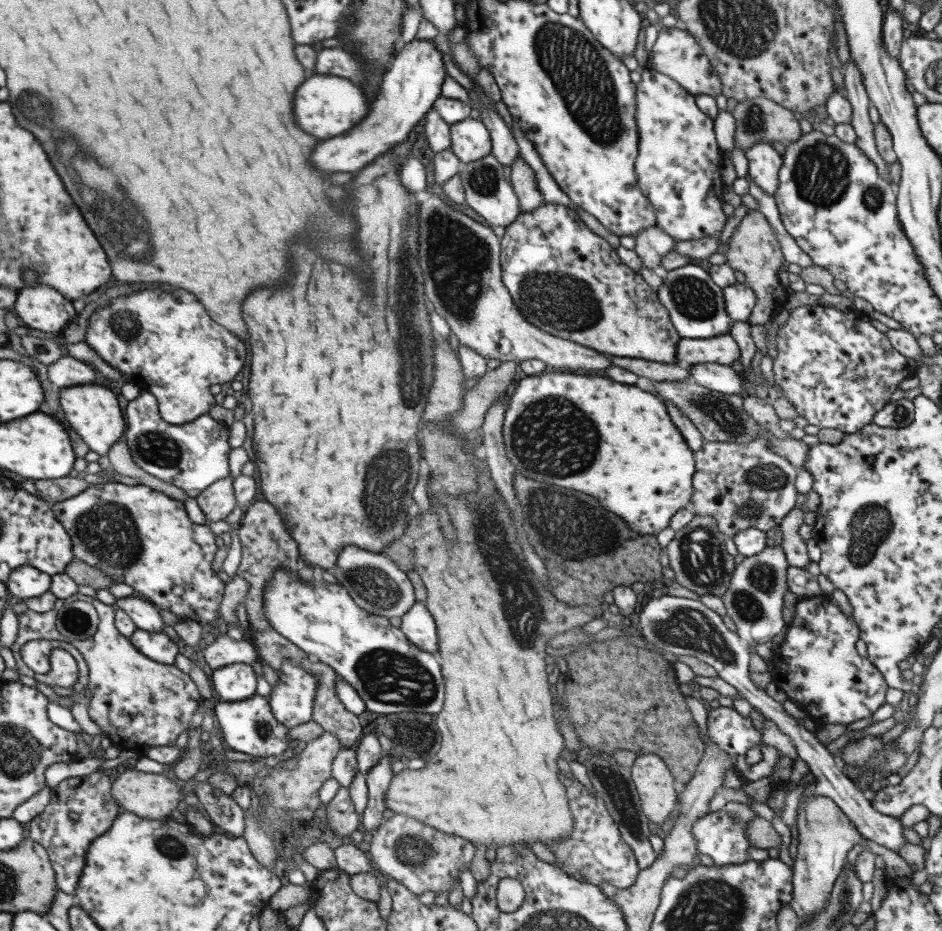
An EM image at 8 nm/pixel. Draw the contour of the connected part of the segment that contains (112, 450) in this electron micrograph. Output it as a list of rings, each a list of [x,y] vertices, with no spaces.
[[[117,441],[109,447],[106,452],[106,457],[109,460],[110,466],[117,474],[123,474],[123,476],[129,476],[137,480],[141,485],[151,487],[155,491],[159,491],[173,499],[183,502],[187,497],[185,492],[169,482],[163,482],[151,474],[147,474],[144,470],[141,470],[129,456],[128,448],[123,441]]]

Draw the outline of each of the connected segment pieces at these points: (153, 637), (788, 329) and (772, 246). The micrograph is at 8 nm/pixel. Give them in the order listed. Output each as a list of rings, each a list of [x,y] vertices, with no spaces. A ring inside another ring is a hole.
[[[136,628],[128,640],[137,652],[161,664],[173,665],[179,653],[177,644],[162,632],[144,632]]]
[[[802,305],[788,311],[788,317],[781,328],[776,331],[775,348],[777,356],[772,360],[773,370],[773,387],[780,391],[780,396],[788,400],[795,408],[795,412],[799,416],[803,416],[807,420],[807,424],[811,426],[817,426],[817,428],[835,428],[840,430],[844,434],[850,435],[852,432],[857,432],[861,427],[872,422],[873,415],[885,406],[892,397],[895,397],[899,393],[899,385],[905,380],[905,378],[915,374],[917,368],[916,362],[913,359],[904,357],[899,354],[887,340],[887,337],[876,330],[869,320],[859,320],[851,314],[847,314],[847,311],[833,310],[833,307]]]
[[[757,210],[747,211],[747,214],[733,228],[724,256],[726,257],[726,263],[733,270],[743,274],[744,282],[754,292],[755,304],[748,316],[747,322],[749,324],[763,324],[783,309],[789,292],[779,283],[777,274],[784,263],[784,259],[775,233],[769,227],[763,214]]]

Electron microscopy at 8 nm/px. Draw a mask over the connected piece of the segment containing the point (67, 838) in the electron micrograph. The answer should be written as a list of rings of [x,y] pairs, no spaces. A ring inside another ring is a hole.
[[[99,771],[87,775],[65,778],[50,787],[46,808],[27,824],[27,836],[40,844],[48,855],[54,872],[55,884],[64,893],[73,895],[85,864],[87,847],[92,840],[103,834],[111,821],[122,811],[110,795],[111,779]],[[69,812],[77,814],[77,821],[69,819]]]

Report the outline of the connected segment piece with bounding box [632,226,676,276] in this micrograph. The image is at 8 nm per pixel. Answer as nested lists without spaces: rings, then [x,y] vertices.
[[[656,226],[643,228],[634,236],[634,247],[632,250],[640,258],[641,265],[650,268],[662,276],[664,271],[660,271],[660,260],[672,250],[675,239],[665,235],[663,230]]]

